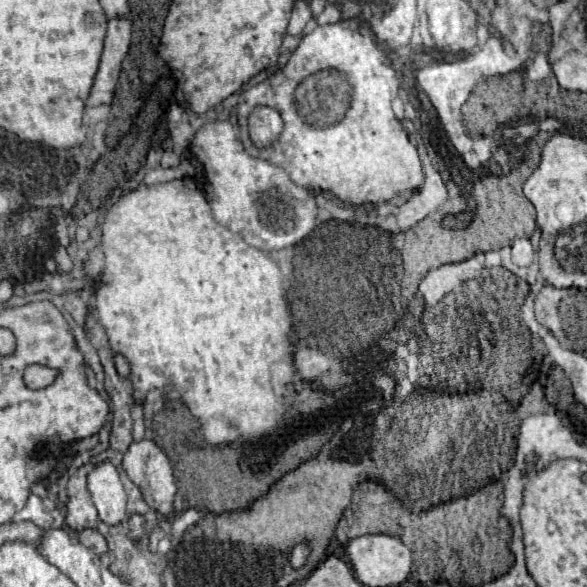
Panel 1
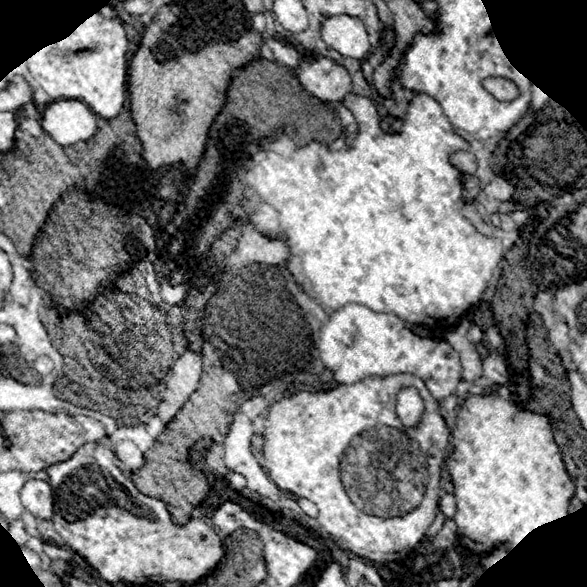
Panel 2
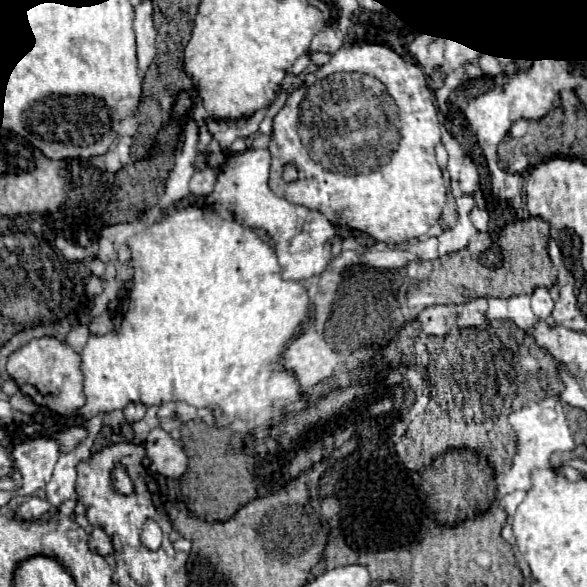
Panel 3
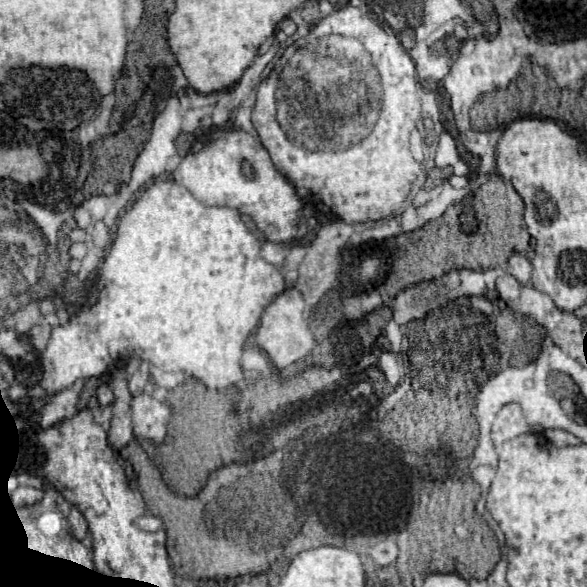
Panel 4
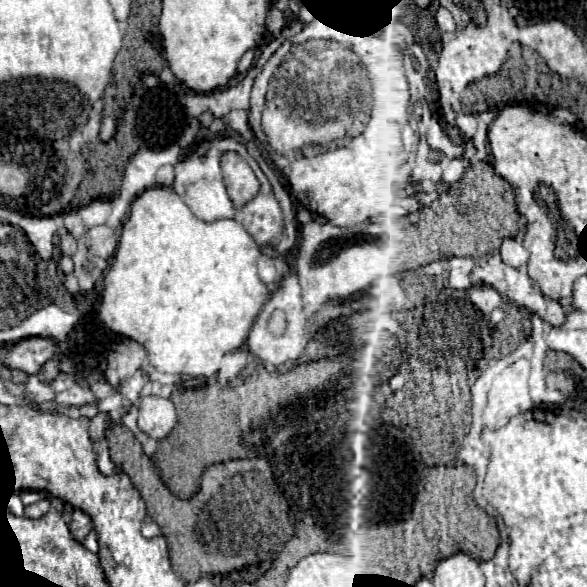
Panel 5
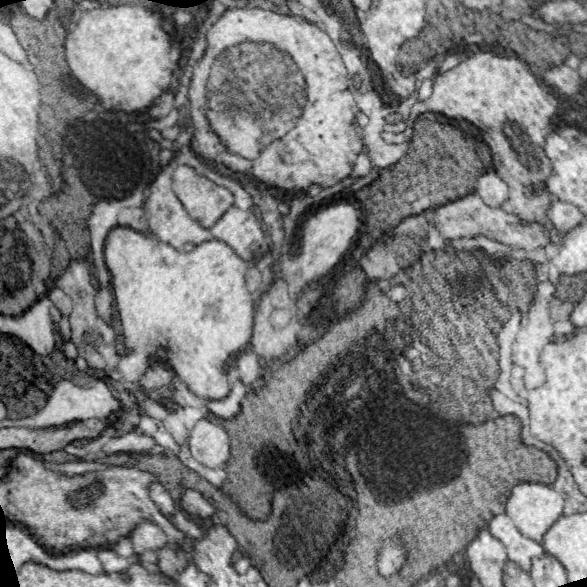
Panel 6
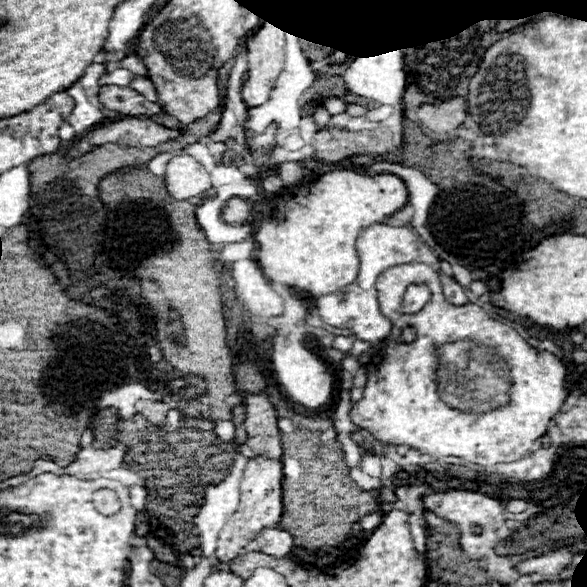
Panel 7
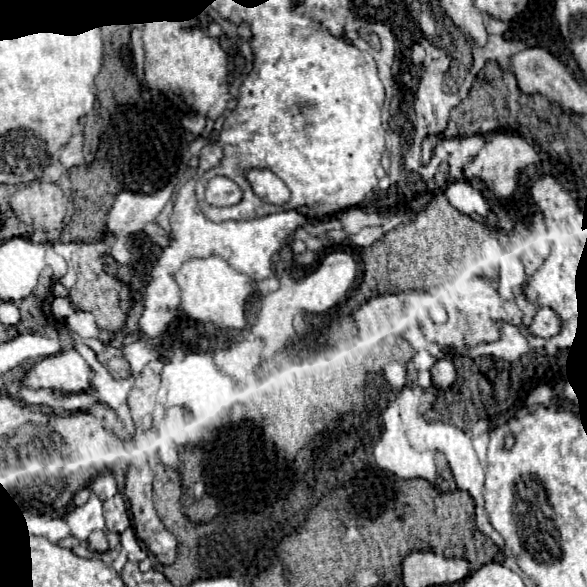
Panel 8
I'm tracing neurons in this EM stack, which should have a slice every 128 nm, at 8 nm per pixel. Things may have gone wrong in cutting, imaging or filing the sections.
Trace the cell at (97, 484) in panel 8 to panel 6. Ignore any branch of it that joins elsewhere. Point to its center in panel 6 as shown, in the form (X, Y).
(149, 539)

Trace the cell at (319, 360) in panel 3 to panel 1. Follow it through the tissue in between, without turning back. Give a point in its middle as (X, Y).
(310, 364)

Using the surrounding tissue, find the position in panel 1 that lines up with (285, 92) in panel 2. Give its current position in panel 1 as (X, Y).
(186, 464)

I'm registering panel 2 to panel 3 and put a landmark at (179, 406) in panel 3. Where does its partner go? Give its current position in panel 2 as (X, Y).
(355, 147)

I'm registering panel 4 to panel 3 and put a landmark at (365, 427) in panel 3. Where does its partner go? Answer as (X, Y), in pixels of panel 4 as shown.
(347, 416)

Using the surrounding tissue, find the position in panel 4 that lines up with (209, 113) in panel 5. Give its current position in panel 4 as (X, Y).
(218, 106)

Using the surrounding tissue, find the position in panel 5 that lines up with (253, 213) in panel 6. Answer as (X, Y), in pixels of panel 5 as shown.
(280, 214)

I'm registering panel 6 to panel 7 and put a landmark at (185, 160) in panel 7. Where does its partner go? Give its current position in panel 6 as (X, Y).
(193, 450)

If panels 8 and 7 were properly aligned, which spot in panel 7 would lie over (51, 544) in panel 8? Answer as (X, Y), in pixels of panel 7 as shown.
(113, 30)

